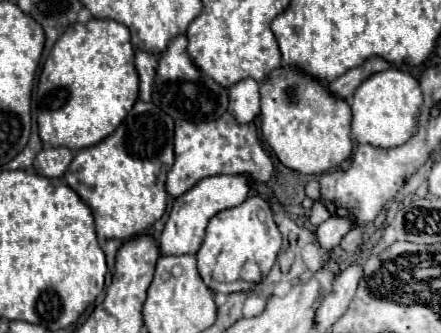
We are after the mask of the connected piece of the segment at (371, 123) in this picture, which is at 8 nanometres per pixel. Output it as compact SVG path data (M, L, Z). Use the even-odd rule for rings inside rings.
M389 68L367 78L353 94L351 132L359 144L371 144L377 148L395 148L405 144L417 130L417 116L423 104L419 82L397 68Z

